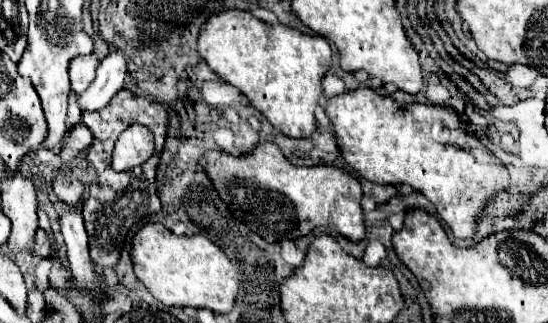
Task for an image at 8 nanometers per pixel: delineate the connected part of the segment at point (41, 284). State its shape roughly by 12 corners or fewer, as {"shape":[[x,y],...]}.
{"shape":[[43,258],[35,271],[36,288],[48,288],[52,259]]}

